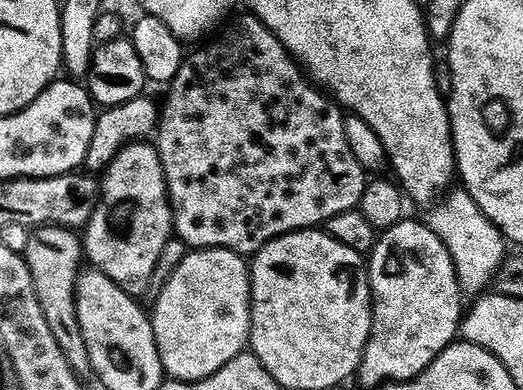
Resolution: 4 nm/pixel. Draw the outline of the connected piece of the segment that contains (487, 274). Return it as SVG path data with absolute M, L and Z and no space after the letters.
M464 189L448 193L435 207L428 212L425 223L436 236L447 246L455 266L456 278L462 295L476 298L482 295L493 283L498 269L506 259L507 241L501 231L478 208L478 204Z

